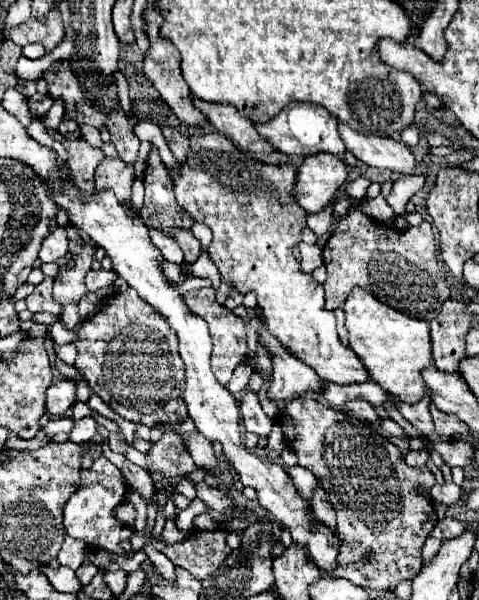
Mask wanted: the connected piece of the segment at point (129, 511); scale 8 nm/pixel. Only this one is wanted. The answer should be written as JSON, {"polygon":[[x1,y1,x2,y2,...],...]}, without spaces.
{"polygon":[[120,503,114,510,114,515,119,522,133,524,136,518,136,509,131,503]]}

